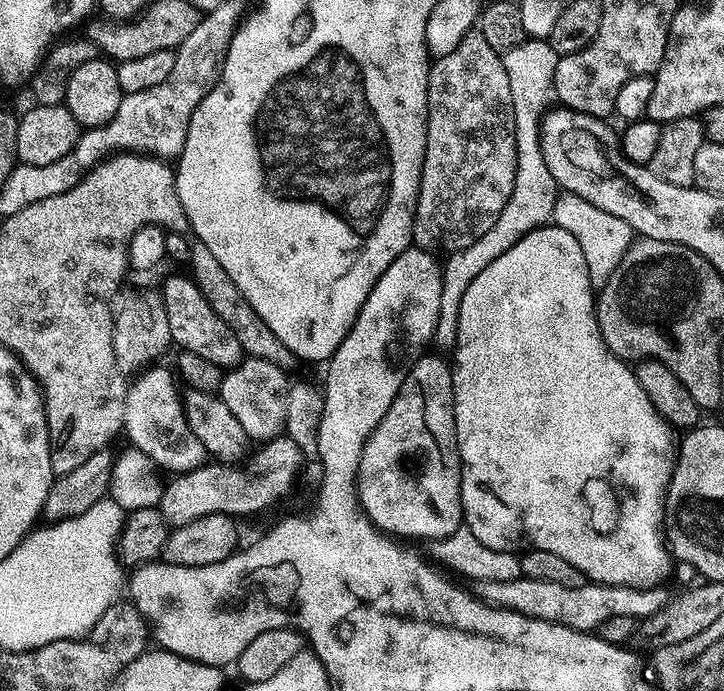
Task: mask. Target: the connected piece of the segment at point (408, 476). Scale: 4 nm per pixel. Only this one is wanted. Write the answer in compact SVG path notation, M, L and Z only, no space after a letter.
M425 354L406 374L400 393L386 418L370 434L360 450L356 490L364 515L385 534L393 537L421 536L425 542L441 540L462 527L464 511L460 497L460 448L456 444L456 423L452 409L452 369L440 356Z

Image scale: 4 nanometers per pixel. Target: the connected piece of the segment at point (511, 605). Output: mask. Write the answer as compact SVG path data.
M521 578L510 582L486 582L480 584L479 595L487 603L529 616L535 620L545 620L551 624L561 624L579 632L595 633L606 618L619 618L621 614L643 618L653 616L662 610L670 599L667 587L627 588L621 584L597 584L585 582L582 586L562 586L558 582L538 582Z

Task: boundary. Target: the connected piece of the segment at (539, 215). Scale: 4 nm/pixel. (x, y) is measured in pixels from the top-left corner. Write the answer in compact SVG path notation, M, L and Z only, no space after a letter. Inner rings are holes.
M526 38L514 50L503 53L504 65L506 66L506 78L510 78L510 98L514 102L514 126L516 127L516 173L514 174L514 190L510 190L510 198L506 198L506 206L498 213L498 222L478 238L478 242L470 242L462 250L451 253L442 264L442 298L438 302L438 322L432 335L435 347L455 349L458 338L458 318L460 317L460 307L462 297L466 295L466 290L470 287L470 282L494 262L494 258L502 258L510 246L514 246L526 234L530 234L536 228L543 228L551 221L554 214L554 206L558 195L558 185L556 179L550 174L550 166L546 166L546 158L542 154L540 145L540 125L549 111L554 100L552 87L554 86L554 70L558 66L560 57L556 51L548 44L544 38Z

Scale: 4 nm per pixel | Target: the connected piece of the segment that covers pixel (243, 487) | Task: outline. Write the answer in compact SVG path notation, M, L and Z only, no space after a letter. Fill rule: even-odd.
M287 434L275 436L257 448L260 449L257 452L255 449L243 466L205 462L199 468L173 475L172 481L168 480L163 485L159 505L166 523L172 528L180 528L186 522L194 522L210 514L241 518L278 503L291 490L300 467L305 467L304 455Z

